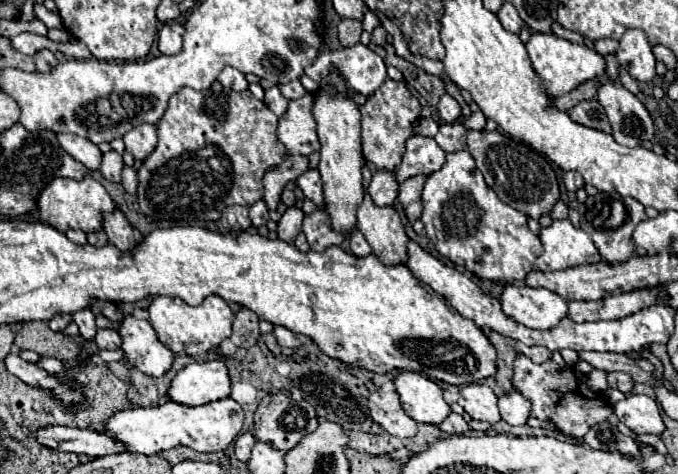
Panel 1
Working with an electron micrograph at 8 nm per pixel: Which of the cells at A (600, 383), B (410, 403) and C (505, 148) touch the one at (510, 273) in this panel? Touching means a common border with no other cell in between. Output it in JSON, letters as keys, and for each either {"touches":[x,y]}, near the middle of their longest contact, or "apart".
{"A":"apart","B":"apart","C":{"touches":[490,187]}}

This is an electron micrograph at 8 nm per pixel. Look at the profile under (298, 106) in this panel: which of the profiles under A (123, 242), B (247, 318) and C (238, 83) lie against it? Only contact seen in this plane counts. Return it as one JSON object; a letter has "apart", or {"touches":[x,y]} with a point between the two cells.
{"A":"apart","B":"apart","C":"apart"}

